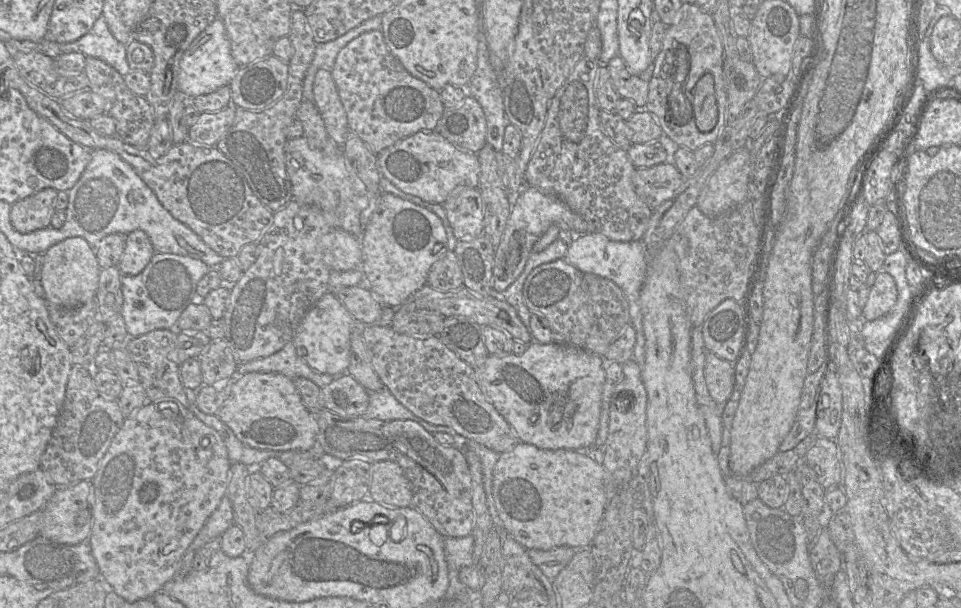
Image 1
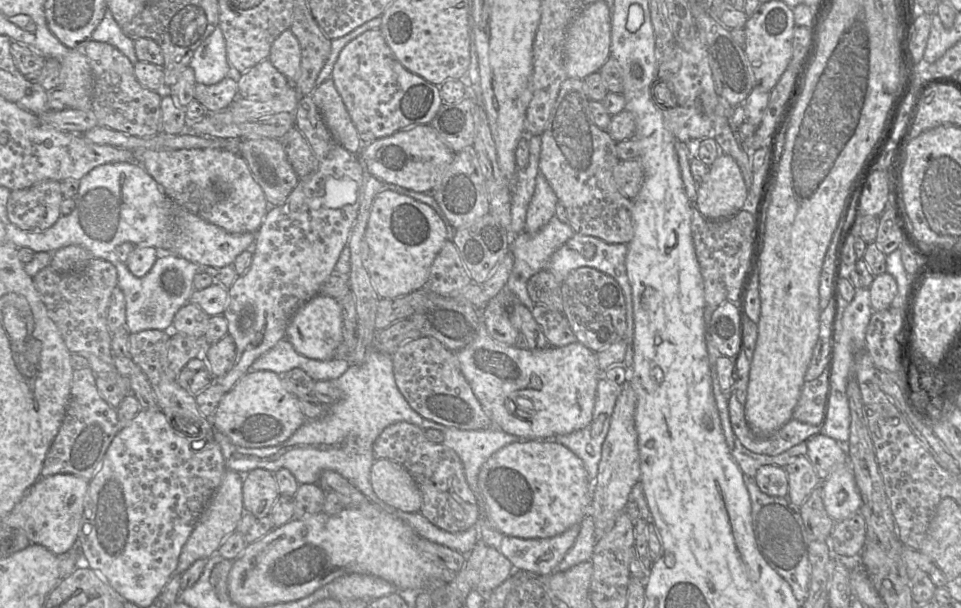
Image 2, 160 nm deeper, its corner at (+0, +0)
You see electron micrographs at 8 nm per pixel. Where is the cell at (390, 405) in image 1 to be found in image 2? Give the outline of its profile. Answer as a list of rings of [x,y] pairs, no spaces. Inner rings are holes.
[[[372,342],[361,363],[351,364],[345,373],[331,381],[333,381],[334,385],[341,391],[340,400],[329,406],[328,412],[323,417],[316,420],[307,420],[289,439],[279,445],[262,448],[241,447],[232,443],[225,434],[214,429],[214,440],[221,448],[226,469],[245,475],[259,468],[266,469],[272,473],[285,468],[293,474],[299,484],[317,484],[324,470],[336,471],[362,492],[372,503],[407,523],[420,537],[458,551],[463,555],[470,554],[477,542],[481,540],[479,522],[467,530],[451,533],[436,527],[419,512],[406,513],[396,510],[380,500],[372,488],[371,467],[375,461],[373,444],[386,427],[393,423],[403,421],[414,424],[423,430],[436,429],[443,434],[447,429],[447,426],[422,417],[408,404],[395,382],[392,355],[375,349]]]

